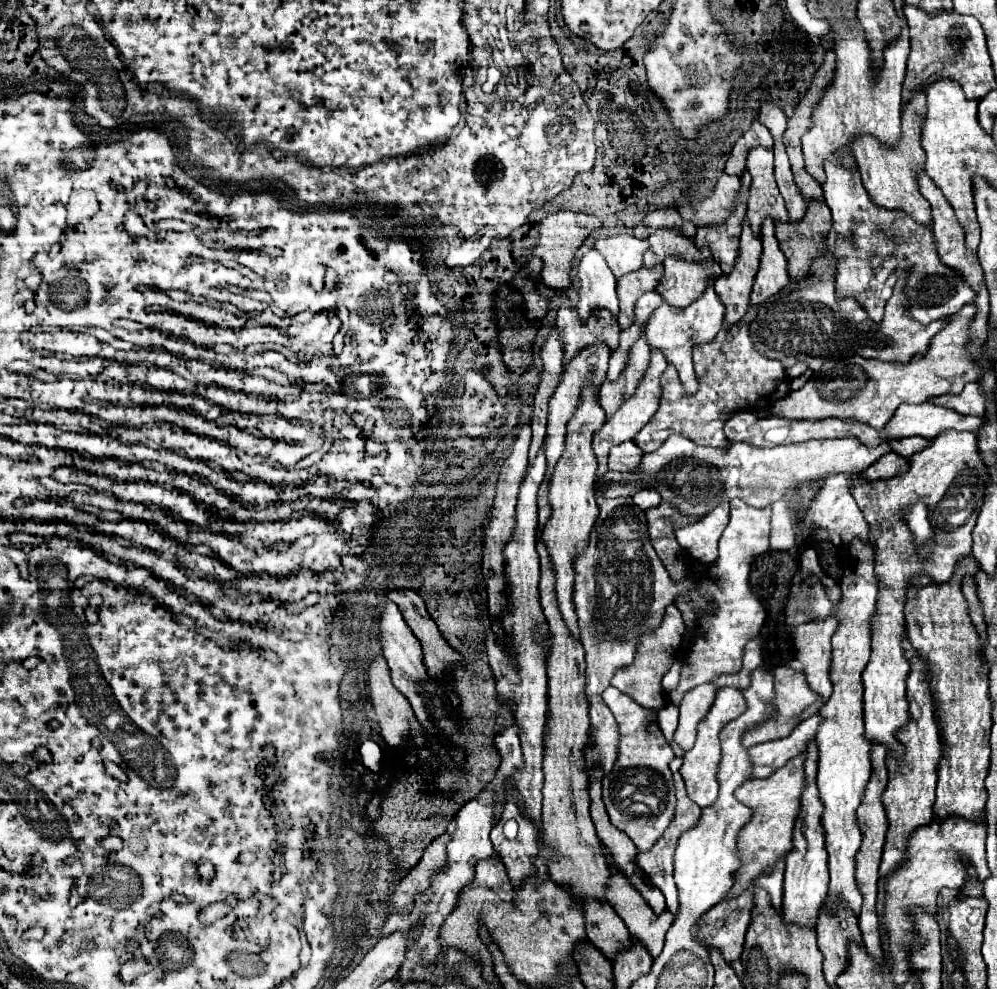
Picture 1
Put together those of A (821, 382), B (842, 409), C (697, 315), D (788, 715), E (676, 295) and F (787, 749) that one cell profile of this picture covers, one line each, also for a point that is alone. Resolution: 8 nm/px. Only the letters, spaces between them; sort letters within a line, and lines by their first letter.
A B
C
D
E
F

